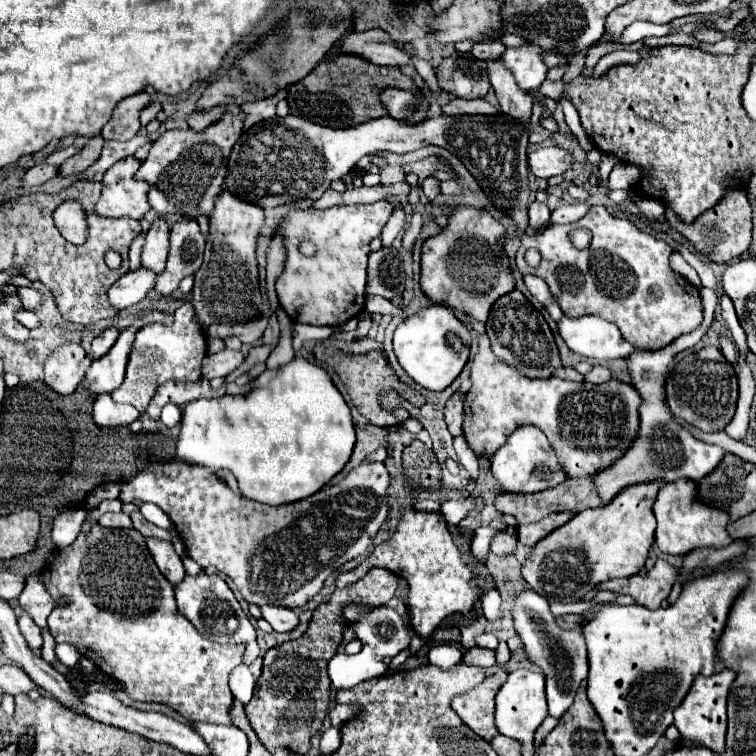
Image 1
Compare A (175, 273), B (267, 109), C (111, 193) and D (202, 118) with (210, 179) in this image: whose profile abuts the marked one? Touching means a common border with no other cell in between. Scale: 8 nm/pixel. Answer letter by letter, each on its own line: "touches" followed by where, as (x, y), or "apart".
A: touches (189, 217)
B: touches (244, 116)
C: touches (146, 183)
D: touches (210, 124)

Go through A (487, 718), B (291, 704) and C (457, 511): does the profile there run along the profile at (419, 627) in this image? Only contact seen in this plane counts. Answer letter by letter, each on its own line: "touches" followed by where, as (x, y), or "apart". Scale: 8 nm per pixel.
A: apart
B: touches (370, 570)
C: touches (444, 518)

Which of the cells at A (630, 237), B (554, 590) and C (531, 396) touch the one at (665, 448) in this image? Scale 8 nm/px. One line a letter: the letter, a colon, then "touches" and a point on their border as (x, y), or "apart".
A: touches (686, 332)
B: touches (634, 484)
C: touches (638, 428)

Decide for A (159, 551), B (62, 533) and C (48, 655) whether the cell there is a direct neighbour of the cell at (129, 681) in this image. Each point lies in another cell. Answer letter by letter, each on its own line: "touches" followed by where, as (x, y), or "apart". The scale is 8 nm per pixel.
A: touches (156, 564)
B: touches (66, 546)
C: touches (51, 634)

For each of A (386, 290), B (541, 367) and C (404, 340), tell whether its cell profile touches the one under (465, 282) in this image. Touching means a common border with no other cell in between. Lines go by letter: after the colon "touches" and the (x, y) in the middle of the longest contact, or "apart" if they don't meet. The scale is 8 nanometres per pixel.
A: apart
B: touches (495, 301)
C: touches (442, 305)

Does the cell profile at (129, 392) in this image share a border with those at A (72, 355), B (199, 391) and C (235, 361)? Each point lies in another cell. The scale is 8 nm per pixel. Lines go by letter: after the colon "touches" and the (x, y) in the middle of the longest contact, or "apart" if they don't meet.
A: apart
B: touches (165, 383)
C: touches (201, 365)

